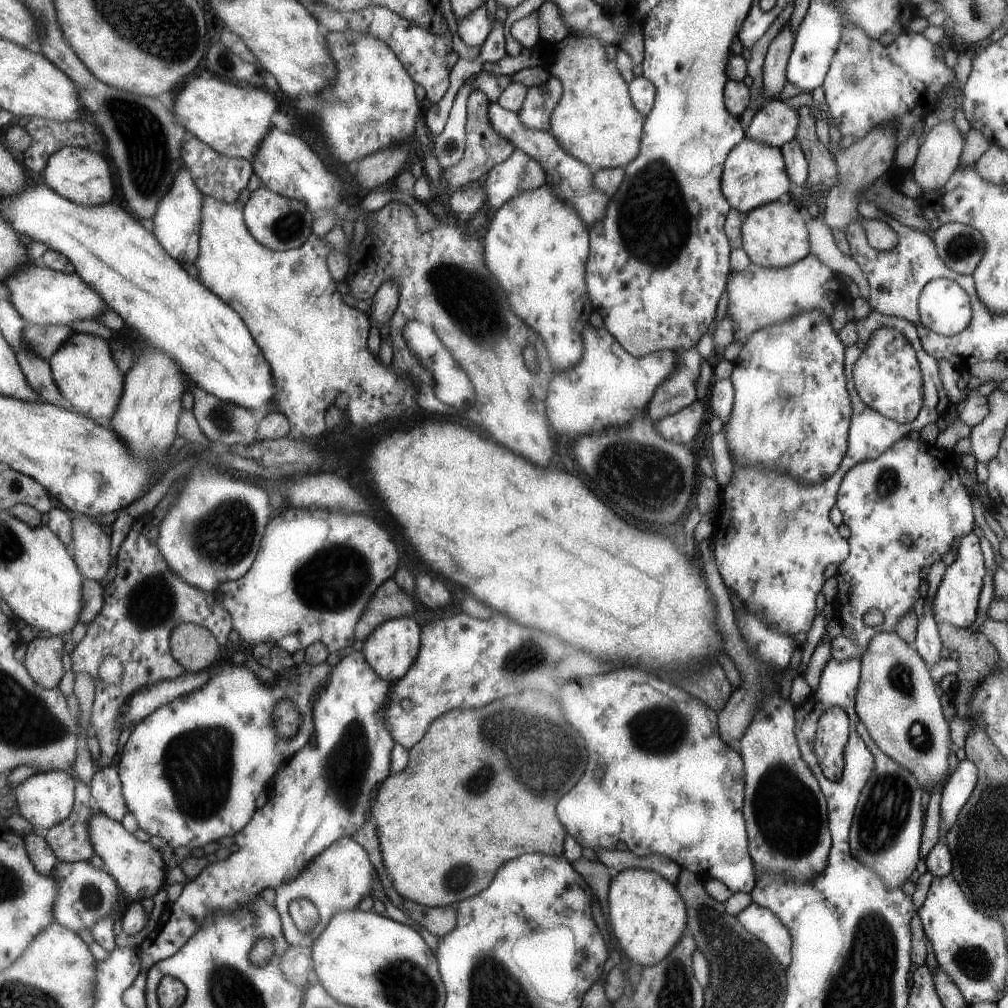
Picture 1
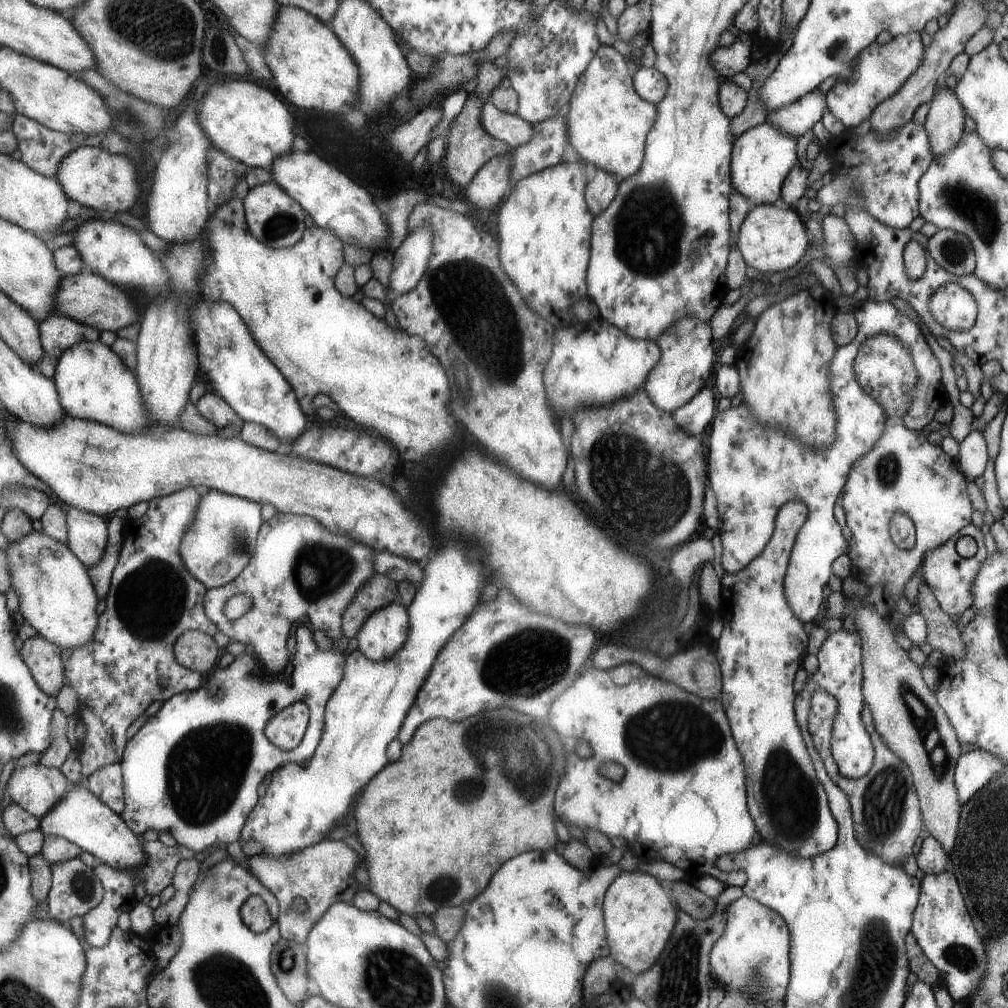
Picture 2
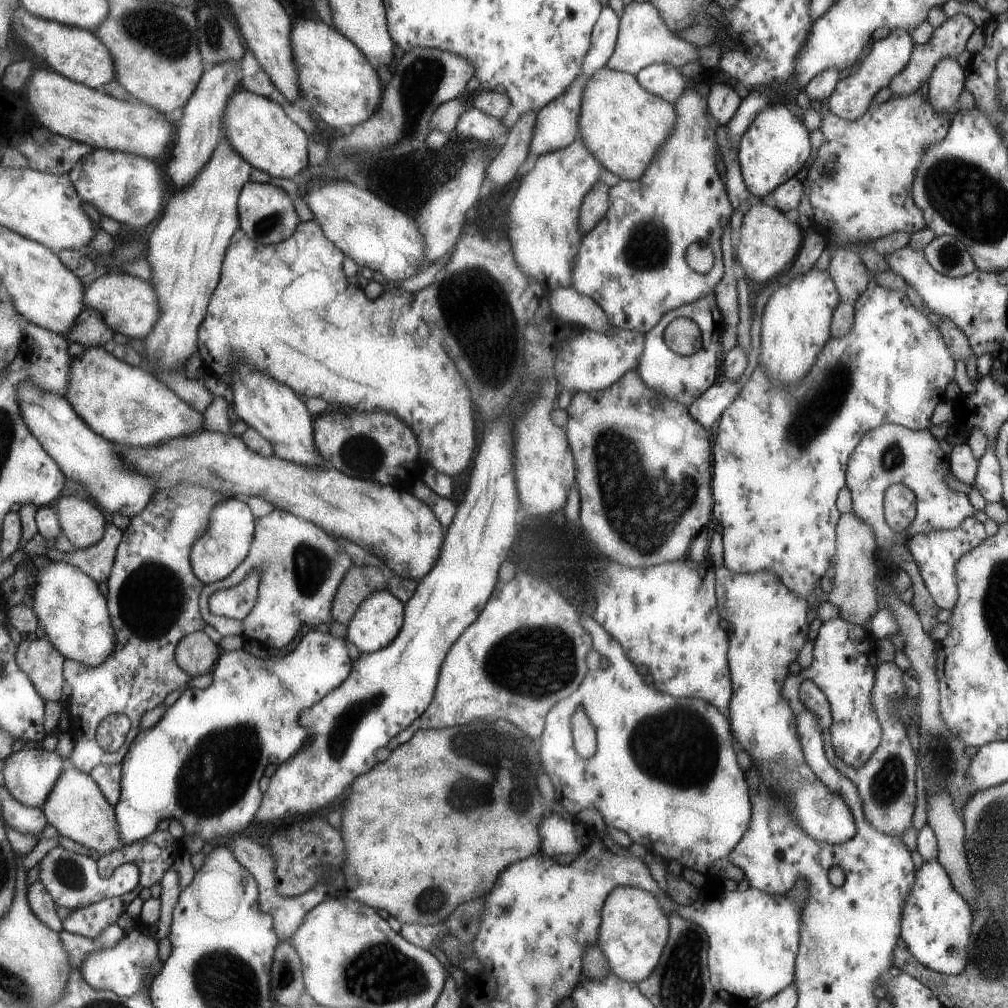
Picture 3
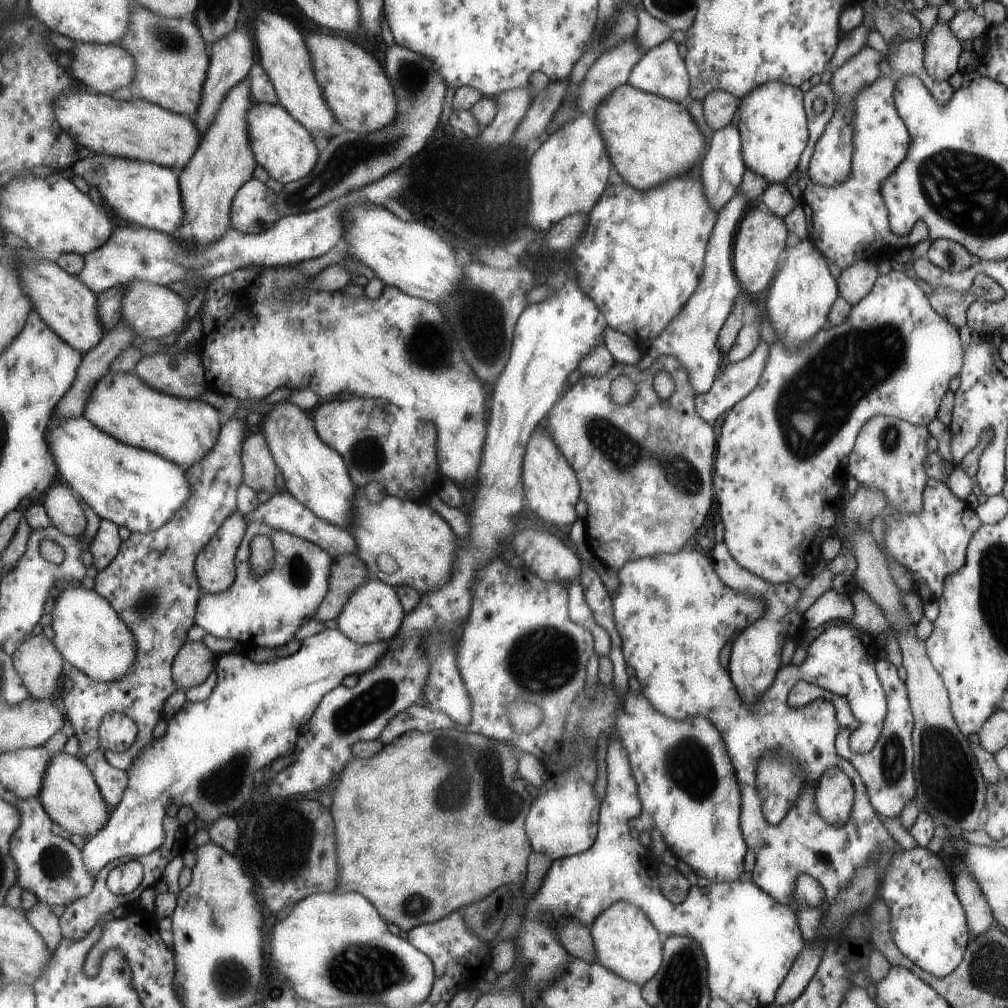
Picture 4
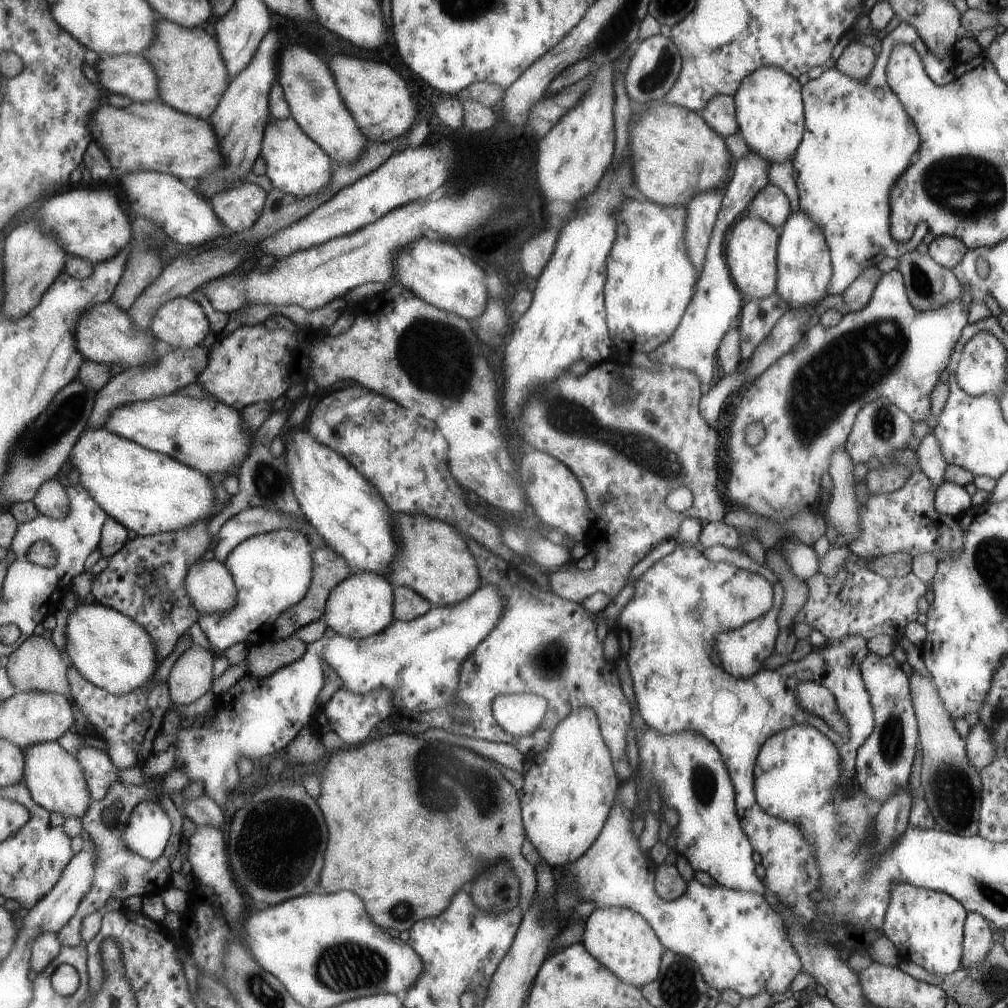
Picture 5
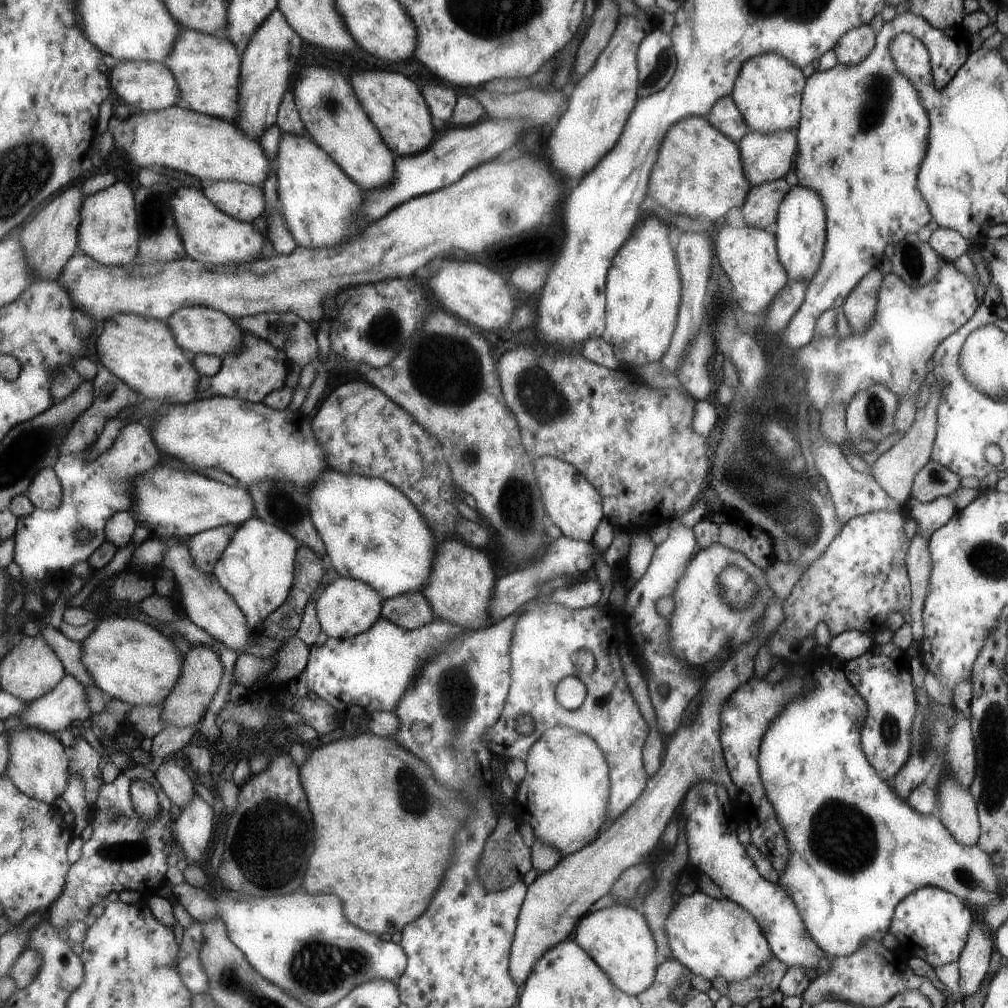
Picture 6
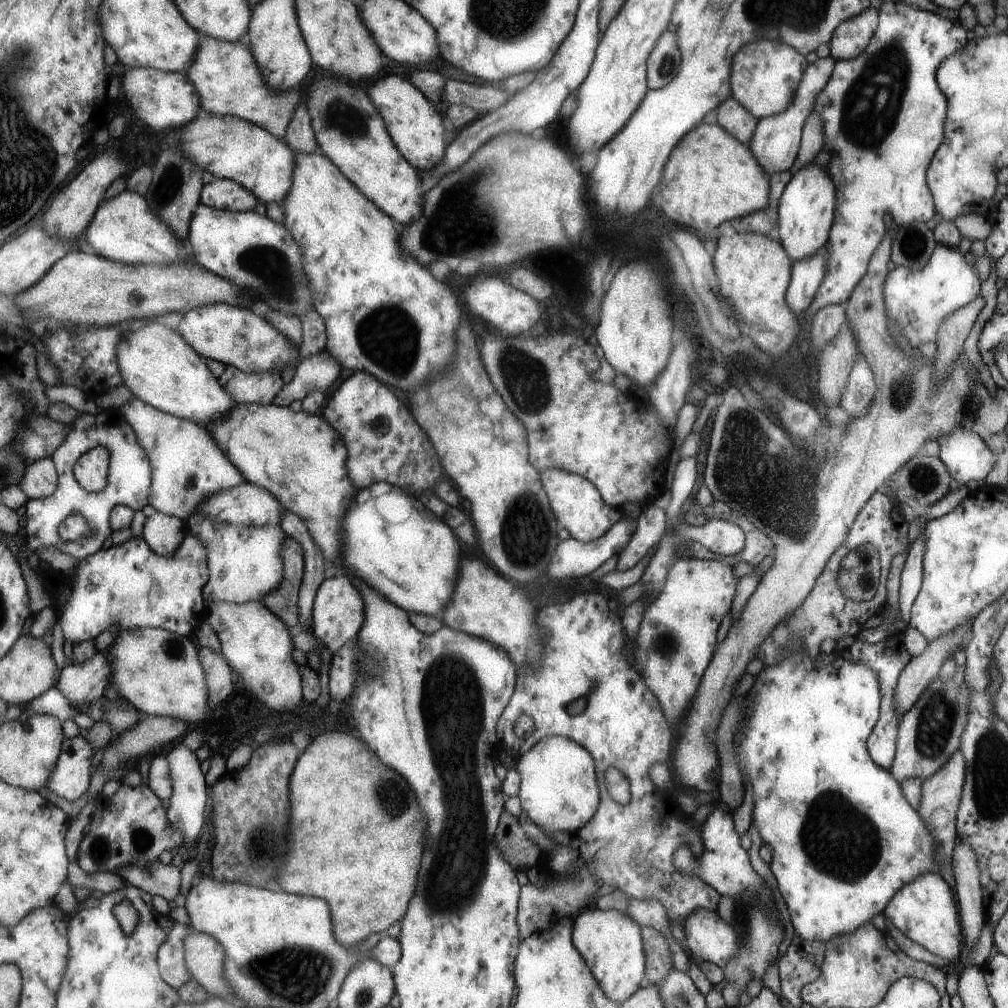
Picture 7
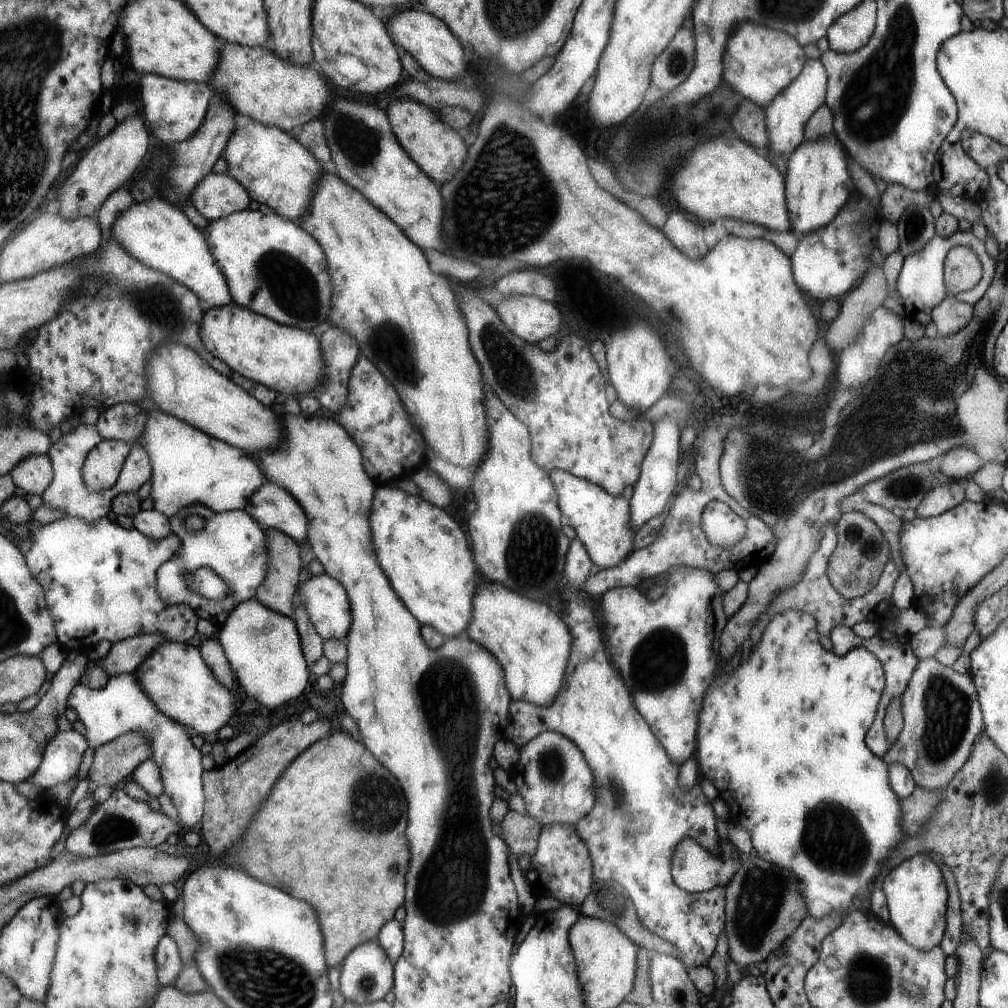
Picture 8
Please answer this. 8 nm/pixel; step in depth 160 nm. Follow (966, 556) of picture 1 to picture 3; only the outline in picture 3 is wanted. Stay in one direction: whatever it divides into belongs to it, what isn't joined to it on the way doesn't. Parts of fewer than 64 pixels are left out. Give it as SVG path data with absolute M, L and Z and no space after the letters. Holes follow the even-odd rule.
M969 516L957 528L919 532L906 542L905 548L910 552L909 558L917 565L920 578L938 609L951 611L955 607L958 598L955 586L955 562L961 558L961 554L977 546L983 538L986 538L983 524L975 520L974 516Z

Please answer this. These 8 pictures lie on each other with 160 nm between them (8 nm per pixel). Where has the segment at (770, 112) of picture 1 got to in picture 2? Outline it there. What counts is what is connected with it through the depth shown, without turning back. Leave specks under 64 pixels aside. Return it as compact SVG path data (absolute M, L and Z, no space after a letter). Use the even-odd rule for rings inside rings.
M816 88L791 105L771 112L766 116L766 121L777 126L777 130L783 130L785 134L793 134L793 138L799 138L821 119L826 102L826 95Z

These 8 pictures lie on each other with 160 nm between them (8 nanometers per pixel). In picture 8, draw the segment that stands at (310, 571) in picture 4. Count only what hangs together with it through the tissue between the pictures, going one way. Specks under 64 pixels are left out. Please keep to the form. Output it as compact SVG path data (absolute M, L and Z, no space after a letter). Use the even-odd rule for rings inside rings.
M191 504L183 508L172 517L172 530L181 538L181 551L176 558L171 558L162 565L158 574L157 592L161 596L161 602L167 606L187 604L199 613L201 619L212 623L217 630L227 624L229 614L237 606L256 598L261 584L269 573L269 550L266 528L261 525L247 510L215 512L213 508L205 504ZM192 515L200 515L204 520L204 527L199 532L189 532L185 528L185 520ZM207 566L213 568L217 574L221 574L227 584L231 584L233 592L223 600L209 600L201 596L197 590L191 590L185 578L185 572L195 572L199 568Z

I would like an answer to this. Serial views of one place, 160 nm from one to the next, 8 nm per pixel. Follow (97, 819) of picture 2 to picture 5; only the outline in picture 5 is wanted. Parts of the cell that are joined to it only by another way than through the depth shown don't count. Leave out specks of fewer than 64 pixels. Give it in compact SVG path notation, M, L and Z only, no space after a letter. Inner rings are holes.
M56 741L39 743L30 749L25 749L25 754L24 782L29 787L35 802L51 812L58 812L64 818L76 816L82 820L93 800L84 767L76 755L70 750L65 750Z

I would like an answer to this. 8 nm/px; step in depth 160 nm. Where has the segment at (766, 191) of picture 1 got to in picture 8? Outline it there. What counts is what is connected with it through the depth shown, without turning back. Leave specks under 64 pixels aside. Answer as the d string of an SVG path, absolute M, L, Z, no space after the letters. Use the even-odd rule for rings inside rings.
M741 22L735 26L728 38L727 49L723 57L723 83L729 84L740 97L755 102L765 109L786 89L801 73L807 63L801 45L792 35L773 30L761 24Z

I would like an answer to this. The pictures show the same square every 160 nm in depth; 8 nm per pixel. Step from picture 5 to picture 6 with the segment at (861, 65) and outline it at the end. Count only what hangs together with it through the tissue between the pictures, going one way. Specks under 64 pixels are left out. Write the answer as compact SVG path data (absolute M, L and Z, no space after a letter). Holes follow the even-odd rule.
M868 23L850 29L839 39L832 50L839 64L856 66L868 57L874 45L876 45L876 36Z

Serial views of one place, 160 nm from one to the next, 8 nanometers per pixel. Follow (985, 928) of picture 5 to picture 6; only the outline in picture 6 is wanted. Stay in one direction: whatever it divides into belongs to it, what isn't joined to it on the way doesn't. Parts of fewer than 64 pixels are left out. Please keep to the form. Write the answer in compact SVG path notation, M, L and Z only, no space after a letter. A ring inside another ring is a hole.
M973 922L968 942L956 961L959 966L958 986L961 998L971 996L985 980L991 960L991 948L993 944L990 932L987 932L981 923Z

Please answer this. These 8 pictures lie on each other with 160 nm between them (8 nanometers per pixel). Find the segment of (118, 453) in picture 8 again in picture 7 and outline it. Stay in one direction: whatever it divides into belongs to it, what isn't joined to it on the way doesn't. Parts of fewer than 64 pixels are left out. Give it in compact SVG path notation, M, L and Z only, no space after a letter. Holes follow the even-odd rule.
M135 396L123 402L118 411L136 430L150 456L153 476L149 502L155 510L187 522L215 493L247 481L205 426L155 408ZM95 447L77 461L75 474L81 486L89 492L103 490L109 476L109 452L102 447Z

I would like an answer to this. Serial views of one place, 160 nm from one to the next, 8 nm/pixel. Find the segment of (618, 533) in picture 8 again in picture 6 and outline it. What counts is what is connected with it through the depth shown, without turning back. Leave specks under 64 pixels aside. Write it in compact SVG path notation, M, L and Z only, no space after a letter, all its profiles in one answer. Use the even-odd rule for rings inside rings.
M552 457L537 458L533 462L537 483L540 486L545 511L551 523L557 526L561 535L579 541L592 541L597 522L601 520L601 502L596 488L571 464Z

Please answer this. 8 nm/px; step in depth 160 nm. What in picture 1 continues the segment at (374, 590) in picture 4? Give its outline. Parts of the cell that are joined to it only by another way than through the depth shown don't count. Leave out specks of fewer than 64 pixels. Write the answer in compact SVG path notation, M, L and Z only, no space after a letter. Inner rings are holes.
M401 617L389 619L373 629L362 642L361 653L367 659L373 672L393 683L408 672L419 650L419 626L413 620L405 620L405 617Z

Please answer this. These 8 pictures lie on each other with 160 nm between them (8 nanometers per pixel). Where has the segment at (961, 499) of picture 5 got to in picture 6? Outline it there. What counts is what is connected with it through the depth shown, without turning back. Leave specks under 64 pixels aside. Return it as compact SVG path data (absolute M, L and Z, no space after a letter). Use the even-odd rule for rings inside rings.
M941 496L929 503L921 503L913 499L908 499L906 509L909 517L915 520L916 533L921 534L925 540L929 540L931 534L941 527L956 512L951 498Z

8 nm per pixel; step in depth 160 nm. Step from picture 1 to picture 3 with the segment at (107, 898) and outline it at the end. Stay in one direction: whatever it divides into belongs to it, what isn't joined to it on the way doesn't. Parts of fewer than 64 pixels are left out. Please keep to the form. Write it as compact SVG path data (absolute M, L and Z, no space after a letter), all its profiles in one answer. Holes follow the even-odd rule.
M60 845L47 852L39 864L40 880L47 888L47 892L53 896L58 907L71 910L96 904L105 898L121 897L137 889L140 882L141 872L137 864L126 863L115 870L113 877L105 879L100 876L98 862L93 858L66 850Z

